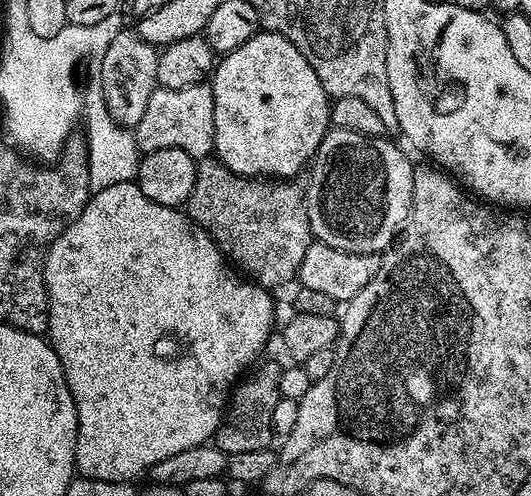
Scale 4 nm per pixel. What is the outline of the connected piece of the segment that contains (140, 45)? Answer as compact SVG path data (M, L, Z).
M123 29L116 35L105 47L104 51L100 54L99 59L99 81L101 83L101 98L107 105L108 112L111 117L114 117L117 124L122 124L127 128L135 129L143 119L144 110L147 109L147 104L151 99L151 93L157 88L157 75L158 75L158 52L156 48L136 35L129 29Z

